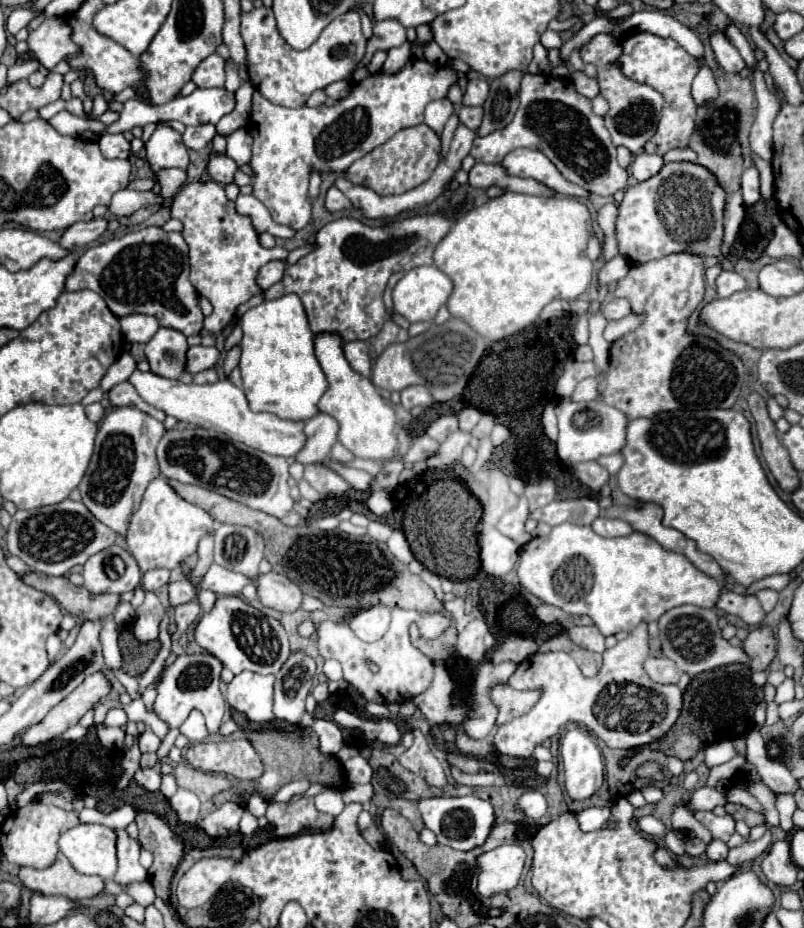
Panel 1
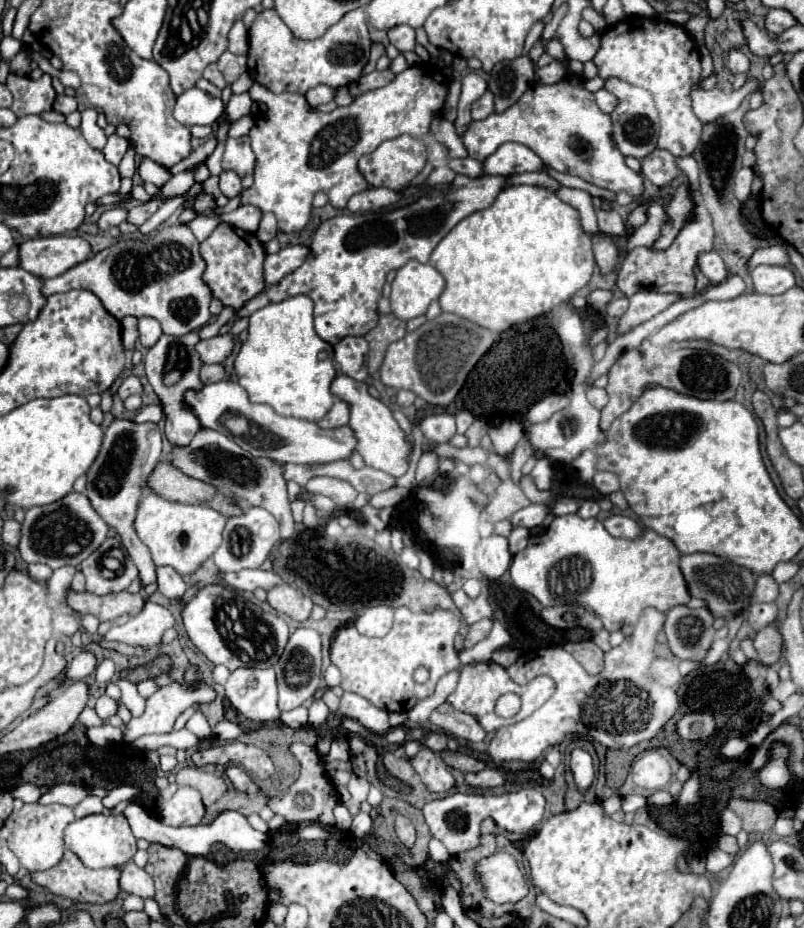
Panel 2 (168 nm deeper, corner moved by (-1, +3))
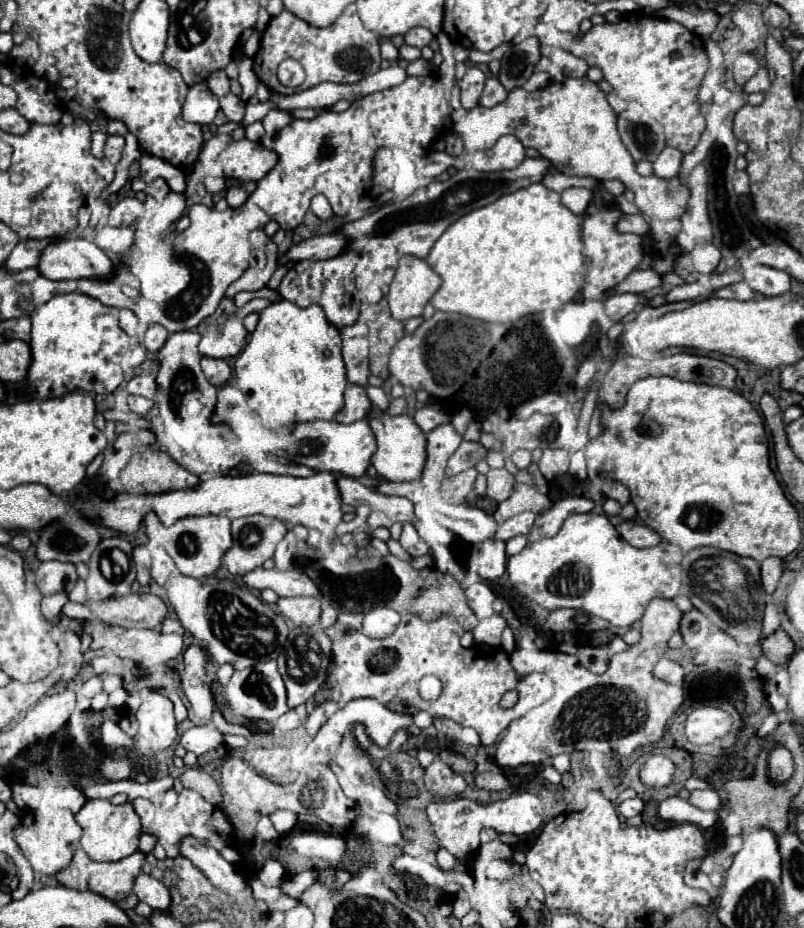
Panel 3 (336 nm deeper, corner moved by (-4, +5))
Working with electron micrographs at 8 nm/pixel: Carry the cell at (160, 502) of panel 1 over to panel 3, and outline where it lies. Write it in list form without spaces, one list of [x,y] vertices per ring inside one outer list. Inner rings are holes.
[[[154,510],[146,512],[144,516],[144,534],[150,538],[150,542],[158,544],[168,552],[168,556],[178,564],[178,572],[184,576],[208,576],[220,566],[220,558],[224,550],[232,544],[230,538],[230,518],[228,516],[216,516],[216,514],[192,514],[178,518],[172,526],[164,526],[162,520]]]

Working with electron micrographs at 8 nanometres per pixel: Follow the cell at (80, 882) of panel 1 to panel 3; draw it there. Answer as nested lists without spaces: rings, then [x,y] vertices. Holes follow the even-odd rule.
[[[76,848],[70,864],[66,868],[62,868],[54,878],[58,884],[62,884],[66,888],[90,890],[110,902],[118,902],[132,890],[132,880],[140,872],[140,866],[142,866],[142,854],[138,854],[138,852],[124,860],[118,860],[118,862],[94,862],[86,856],[86,852],[82,848]]]

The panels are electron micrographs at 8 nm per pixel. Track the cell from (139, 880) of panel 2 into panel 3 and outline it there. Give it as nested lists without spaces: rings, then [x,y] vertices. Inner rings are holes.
[[[140,872],[134,878],[134,894],[138,896],[138,900],[150,904],[152,908],[166,910],[166,906],[168,906],[168,890],[166,890],[166,886],[160,880],[156,880],[154,876],[150,876],[150,874]]]

